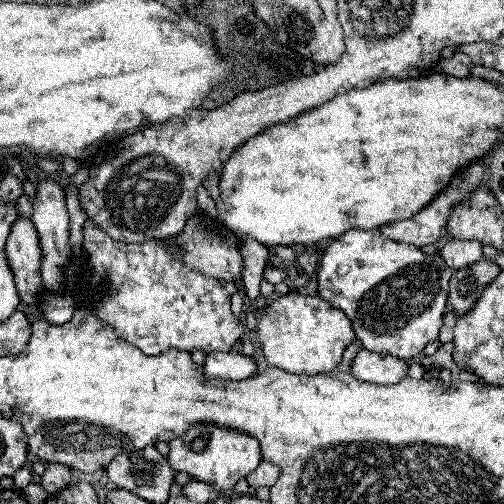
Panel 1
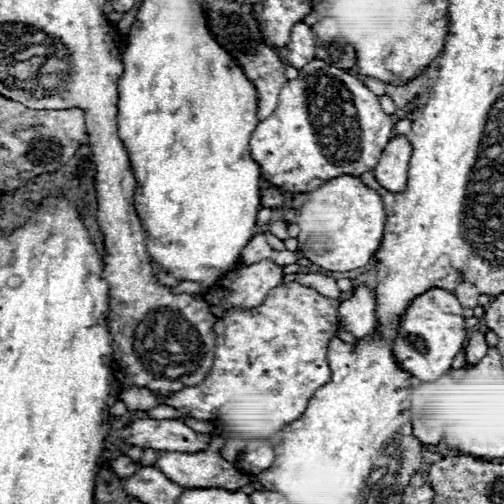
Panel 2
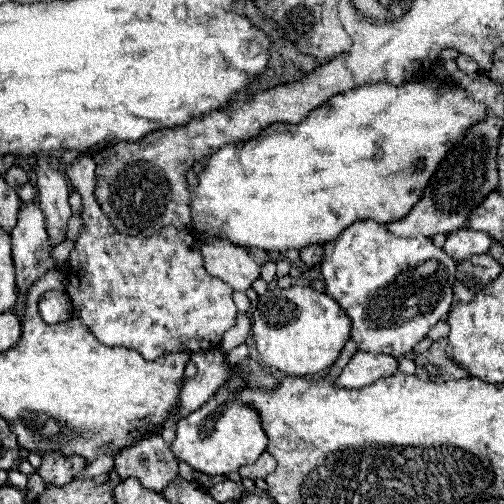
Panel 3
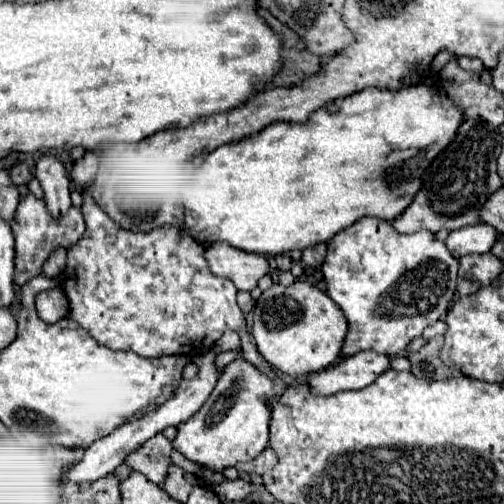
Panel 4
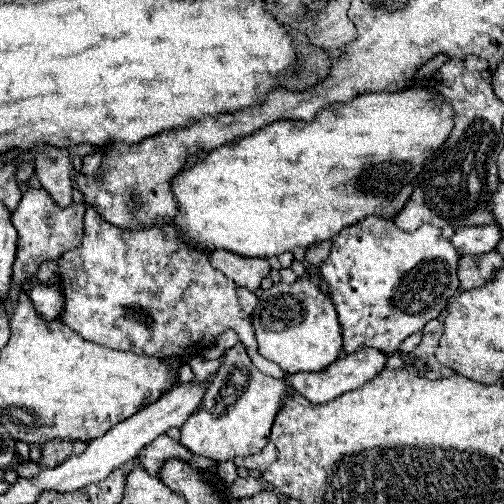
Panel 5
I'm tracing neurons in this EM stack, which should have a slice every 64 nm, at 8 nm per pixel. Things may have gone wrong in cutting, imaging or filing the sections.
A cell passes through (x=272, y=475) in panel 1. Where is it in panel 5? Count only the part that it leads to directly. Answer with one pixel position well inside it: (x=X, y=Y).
(x=261, y=462)

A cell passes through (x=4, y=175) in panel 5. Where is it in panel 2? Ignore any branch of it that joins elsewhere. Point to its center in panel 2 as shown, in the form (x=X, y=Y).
(x=152, y=486)

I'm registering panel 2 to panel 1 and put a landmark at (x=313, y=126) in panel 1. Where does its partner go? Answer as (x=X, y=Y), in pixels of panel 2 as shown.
(x=145, y=162)

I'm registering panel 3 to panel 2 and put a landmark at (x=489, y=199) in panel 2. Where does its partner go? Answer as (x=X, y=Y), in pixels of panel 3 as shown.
(x=362, y=469)

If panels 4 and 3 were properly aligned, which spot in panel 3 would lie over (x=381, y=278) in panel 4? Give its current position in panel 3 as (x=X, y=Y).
(x=381, y=278)

